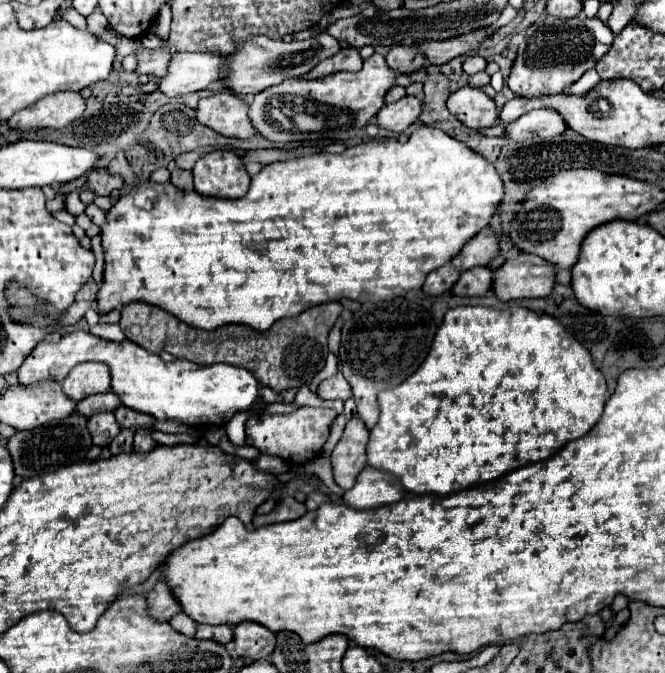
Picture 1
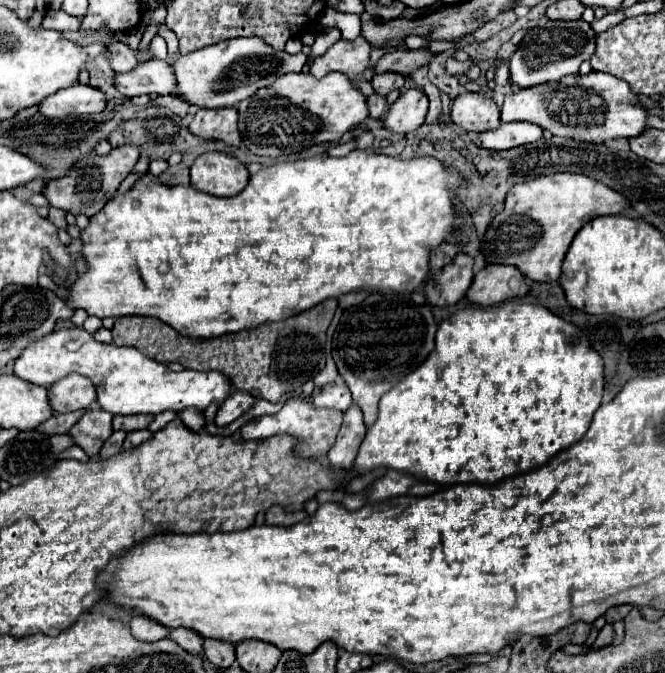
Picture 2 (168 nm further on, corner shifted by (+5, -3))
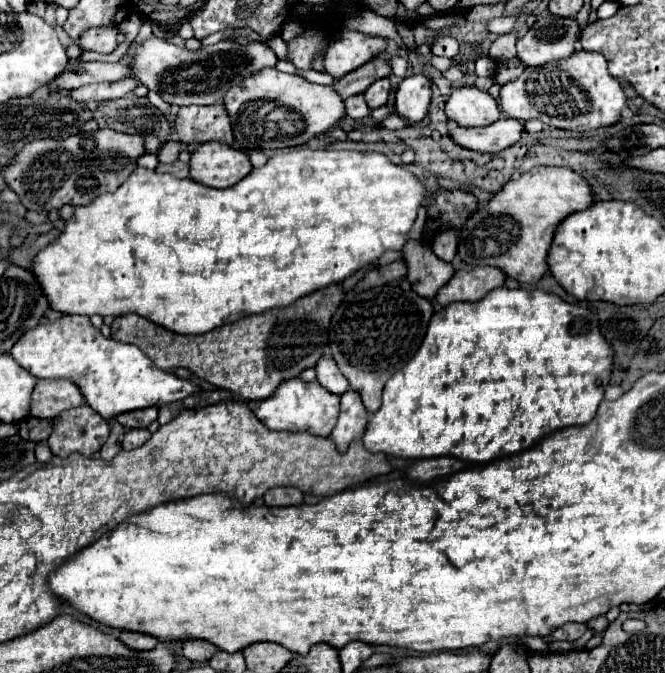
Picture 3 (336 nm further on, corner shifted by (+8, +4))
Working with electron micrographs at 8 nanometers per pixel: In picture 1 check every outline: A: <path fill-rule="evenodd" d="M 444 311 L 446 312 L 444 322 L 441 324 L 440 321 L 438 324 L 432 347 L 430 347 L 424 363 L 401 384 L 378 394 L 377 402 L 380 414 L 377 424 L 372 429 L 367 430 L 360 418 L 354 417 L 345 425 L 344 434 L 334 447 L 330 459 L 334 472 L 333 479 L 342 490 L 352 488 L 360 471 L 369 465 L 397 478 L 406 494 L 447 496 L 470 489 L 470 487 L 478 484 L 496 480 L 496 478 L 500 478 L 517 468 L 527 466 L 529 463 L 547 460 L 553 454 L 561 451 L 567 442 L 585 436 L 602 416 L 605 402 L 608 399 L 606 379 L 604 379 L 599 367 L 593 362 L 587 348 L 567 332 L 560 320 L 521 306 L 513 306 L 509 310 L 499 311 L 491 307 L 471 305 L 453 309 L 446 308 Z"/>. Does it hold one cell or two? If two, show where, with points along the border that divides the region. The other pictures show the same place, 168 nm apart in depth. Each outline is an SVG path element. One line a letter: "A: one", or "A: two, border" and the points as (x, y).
A: two, border (369, 430), (366, 445), (367, 464)

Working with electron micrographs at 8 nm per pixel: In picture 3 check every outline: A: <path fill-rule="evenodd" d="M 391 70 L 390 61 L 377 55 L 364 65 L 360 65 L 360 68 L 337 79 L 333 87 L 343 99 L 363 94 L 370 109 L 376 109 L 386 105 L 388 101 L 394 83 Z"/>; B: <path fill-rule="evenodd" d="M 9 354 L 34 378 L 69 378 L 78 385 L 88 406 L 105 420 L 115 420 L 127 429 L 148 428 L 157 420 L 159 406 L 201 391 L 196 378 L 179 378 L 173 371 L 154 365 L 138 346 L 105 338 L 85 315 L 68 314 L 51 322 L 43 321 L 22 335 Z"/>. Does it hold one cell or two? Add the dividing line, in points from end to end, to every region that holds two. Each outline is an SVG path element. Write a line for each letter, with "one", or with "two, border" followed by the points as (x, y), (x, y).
A: two, border (391, 76), (376, 79), (363, 93)
B: two, border (158, 407), (149, 406), (120, 412), (114, 419)

